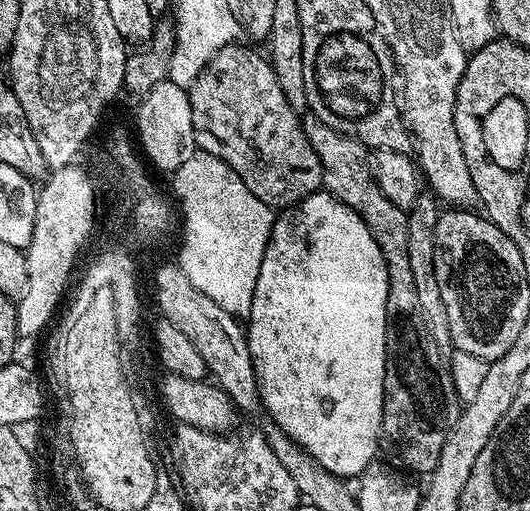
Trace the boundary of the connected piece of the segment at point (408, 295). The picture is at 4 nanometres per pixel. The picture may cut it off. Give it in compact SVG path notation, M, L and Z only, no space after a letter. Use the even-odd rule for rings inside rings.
M312 115L302 120L301 126L315 155L319 155L321 160L324 192L347 203L351 211L358 213L363 223L367 223L375 243L379 243L389 280L385 308L385 398L381 432L384 440L389 440L394 451L401 456L400 464L406 470L414 469L428 475L437 466L439 451L443 451L443 443L459 419L463 402L457 398L446 358L427 327L427 319L423 319L423 307L419 307L411 258L407 255L408 212L395 207L395 203L379 191L379 183L375 183L369 162L371 153L366 145L327 127L327 123Z

